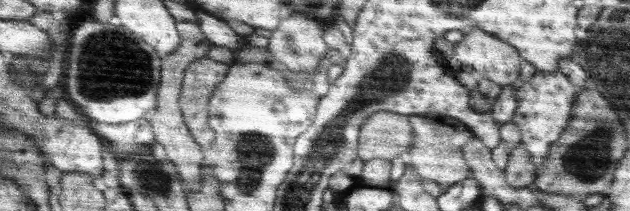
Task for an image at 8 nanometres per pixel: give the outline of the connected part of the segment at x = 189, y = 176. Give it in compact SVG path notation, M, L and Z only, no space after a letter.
M176 21L176 29L181 37L179 48L171 54L165 55L162 59L162 71L160 74L159 88L157 89L155 114L149 120L157 142L165 146L165 152L171 162L177 164L181 180L185 180L187 190L197 190L201 184L202 176L199 174L204 162L204 152L201 152L199 144L191 138L189 129L185 124L182 110L179 108L179 94L181 94L182 80L185 76L185 69L193 62L205 58L213 44L201 32L199 24L193 21Z

